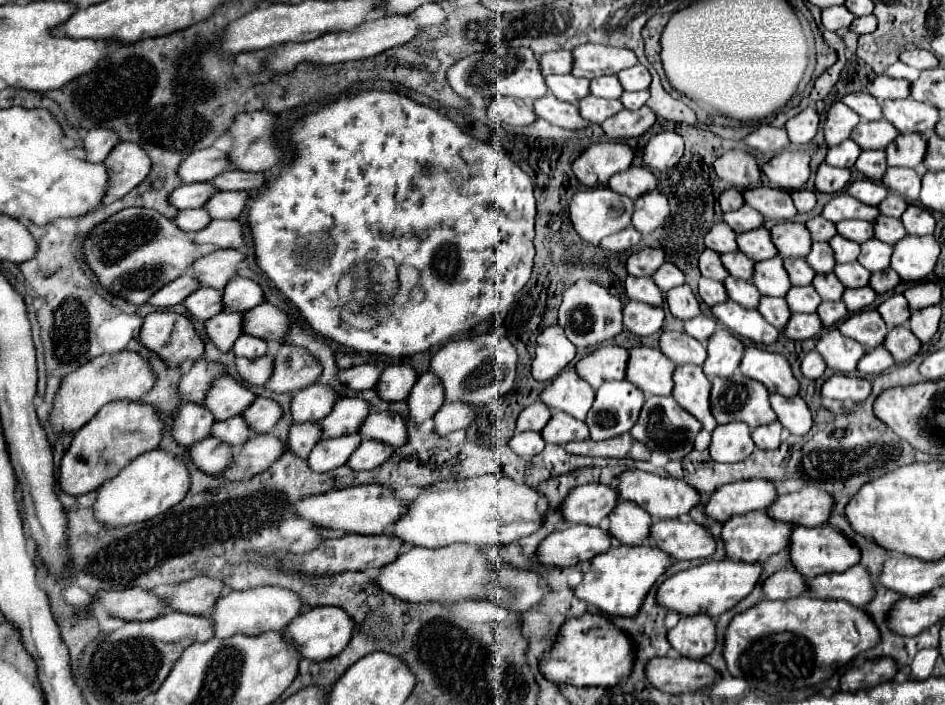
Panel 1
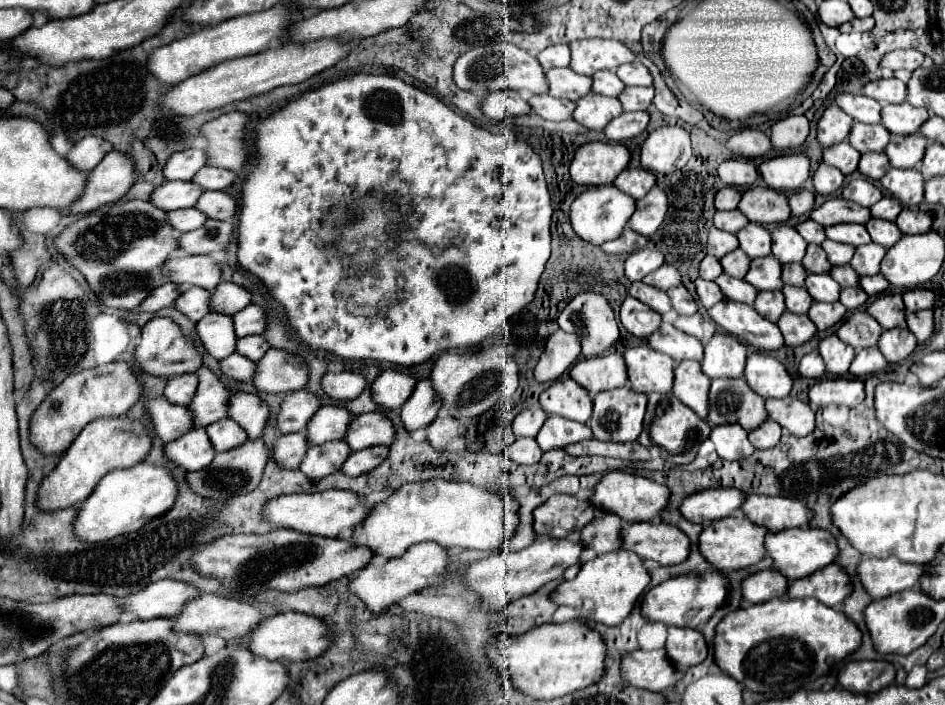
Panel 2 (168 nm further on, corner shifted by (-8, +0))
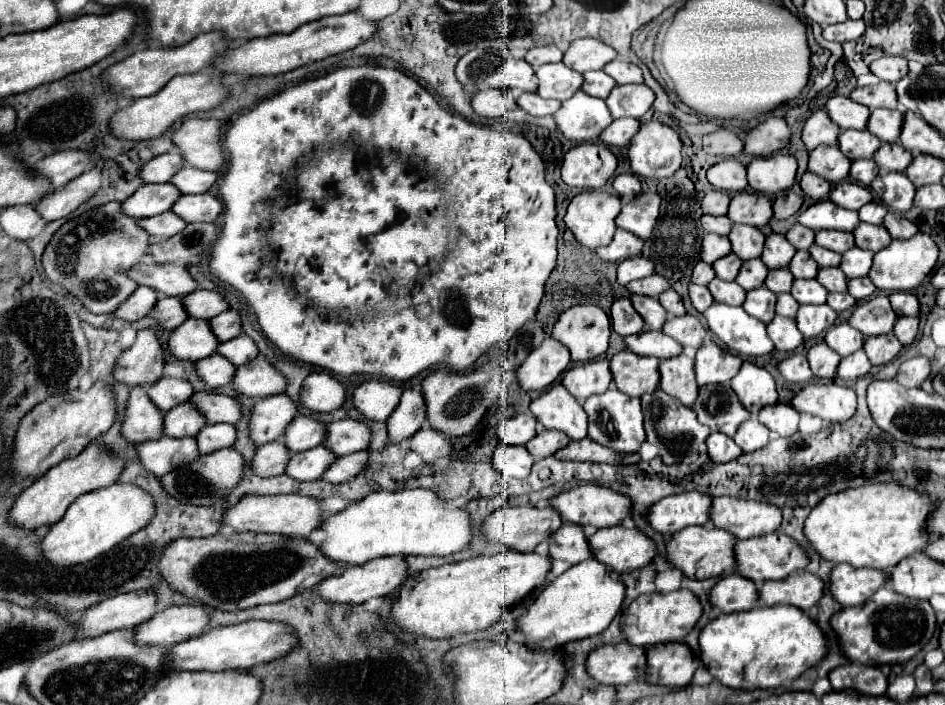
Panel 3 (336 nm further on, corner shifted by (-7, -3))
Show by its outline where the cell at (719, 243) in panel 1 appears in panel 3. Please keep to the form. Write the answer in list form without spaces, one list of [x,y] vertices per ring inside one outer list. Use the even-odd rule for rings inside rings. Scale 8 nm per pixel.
[[[706,234],[702,240],[702,250],[700,250],[700,258],[708,264],[714,264],[718,258],[726,256],[732,252],[730,240],[726,236],[718,236],[718,234]]]

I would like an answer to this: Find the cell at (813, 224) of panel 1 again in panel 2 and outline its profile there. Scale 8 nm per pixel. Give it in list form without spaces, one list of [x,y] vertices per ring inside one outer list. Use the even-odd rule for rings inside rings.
[[[807,219],[807,221],[801,223],[801,225],[797,225],[797,231],[803,235],[803,239],[805,239],[807,243],[823,243],[823,241],[827,239],[825,227],[819,225],[819,223],[815,223],[815,221],[811,221],[811,219]]]

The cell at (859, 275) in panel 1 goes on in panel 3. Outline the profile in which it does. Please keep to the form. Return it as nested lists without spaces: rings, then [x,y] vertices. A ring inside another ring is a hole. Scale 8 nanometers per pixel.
[[[822,268],[818,270],[816,280],[828,290],[828,292],[846,292],[846,276],[840,268]]]

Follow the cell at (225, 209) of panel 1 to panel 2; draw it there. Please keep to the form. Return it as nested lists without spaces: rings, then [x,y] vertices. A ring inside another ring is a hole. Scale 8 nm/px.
[[[205,191],[197,201],[197,207],[203,213],[207,213],[209,219],[219,219],[219,221],[233,219],[233,215],[237,213],[237,201],[227,191]]]

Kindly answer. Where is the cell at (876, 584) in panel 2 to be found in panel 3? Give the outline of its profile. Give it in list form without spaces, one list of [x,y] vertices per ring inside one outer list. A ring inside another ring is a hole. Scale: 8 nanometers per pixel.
[[[836,564],[830,572],[828,592],[840,606],[858,606],[870,600],[870,596],[884,584],[886,574],[882,570]]]

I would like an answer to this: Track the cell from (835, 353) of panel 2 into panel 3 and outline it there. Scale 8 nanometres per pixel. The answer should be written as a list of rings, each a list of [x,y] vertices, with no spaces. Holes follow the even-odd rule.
[[[818,342],[808,350],[808,364],[810,370],[816,378],[834,378],[836,376],[836,368],[840,364],[840,356],[826,344],[826,342]]]

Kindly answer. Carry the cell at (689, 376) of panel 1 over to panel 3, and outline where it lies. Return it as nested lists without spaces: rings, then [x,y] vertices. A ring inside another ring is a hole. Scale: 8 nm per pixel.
[[[683,348],[680,356],[660,360],[660,388],[682,400],[682,404],[692,406],[698,398],[698,384],[694,378],[695,355],[698,348]]]

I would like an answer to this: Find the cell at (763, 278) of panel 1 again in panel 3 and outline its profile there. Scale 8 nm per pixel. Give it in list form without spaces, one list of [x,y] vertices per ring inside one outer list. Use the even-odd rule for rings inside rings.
[[[756,258],[756,260],[746,260],[740,268],[740,274],[736,278],[736,282],[744,288],[744,290],[754,290],[754,288],[760,288],[764,284],[768,276],[768,268],[766,264]]]

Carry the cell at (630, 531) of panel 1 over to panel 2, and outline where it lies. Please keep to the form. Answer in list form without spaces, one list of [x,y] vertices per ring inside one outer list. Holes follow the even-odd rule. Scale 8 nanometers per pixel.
[[[597,513],[591,525],[583,527],[581,539],[595,553],[619,551],[619,529],[623,529],[623,521],[619,521],[619,517],[611,517],[611,513]]]

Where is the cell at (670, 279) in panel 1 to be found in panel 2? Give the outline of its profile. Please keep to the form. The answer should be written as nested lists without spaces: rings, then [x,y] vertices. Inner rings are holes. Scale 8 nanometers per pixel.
[[[663,265],[661,269],[657,269],[655,273],[649,273],[645,279],[643,279],[647,285],[655,285],[657,289],[671,289],[675,285],[681,285],[681,273],[677,267],[673,265]]]

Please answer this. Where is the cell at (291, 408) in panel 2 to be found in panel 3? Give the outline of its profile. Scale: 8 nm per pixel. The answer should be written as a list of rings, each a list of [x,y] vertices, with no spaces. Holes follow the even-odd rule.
[[[286,394],[262,398],[252,406],[248,420],[248,436],[256,446],[274,442],[284,434],[286,424],[290,424],[294,416],[296,406]]]

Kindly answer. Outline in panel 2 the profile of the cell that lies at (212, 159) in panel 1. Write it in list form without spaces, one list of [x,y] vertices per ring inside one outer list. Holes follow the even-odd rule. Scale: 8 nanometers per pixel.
[[[185,149],[173,153],[165,165],[167,181],[191,181],[192,177],[207,165],[207,153],[203,149]]]

